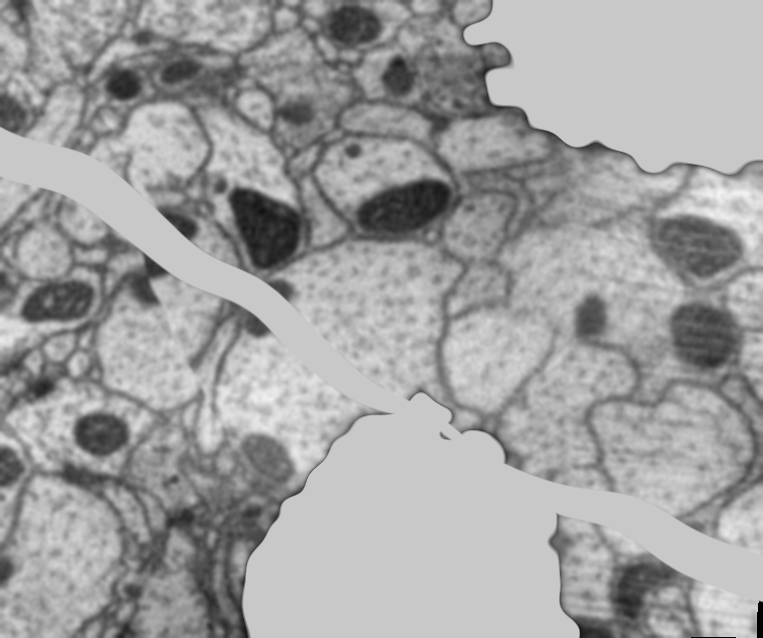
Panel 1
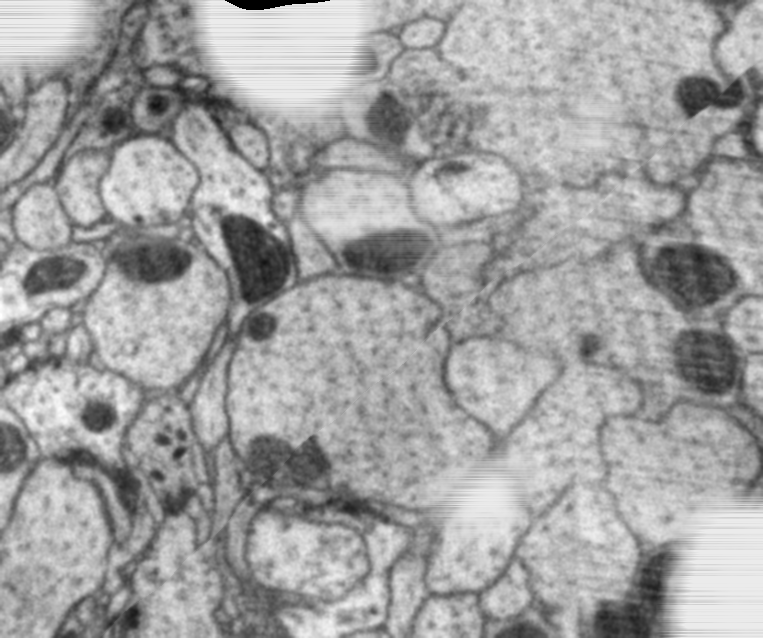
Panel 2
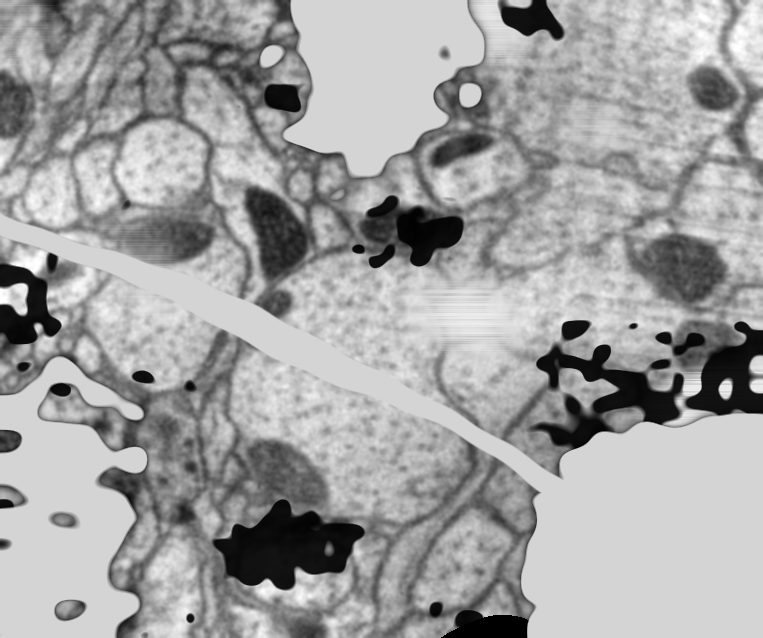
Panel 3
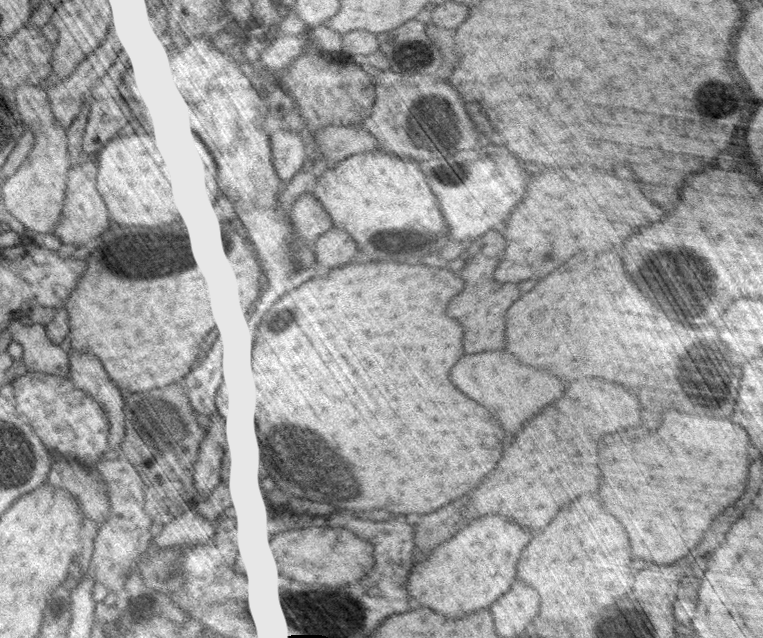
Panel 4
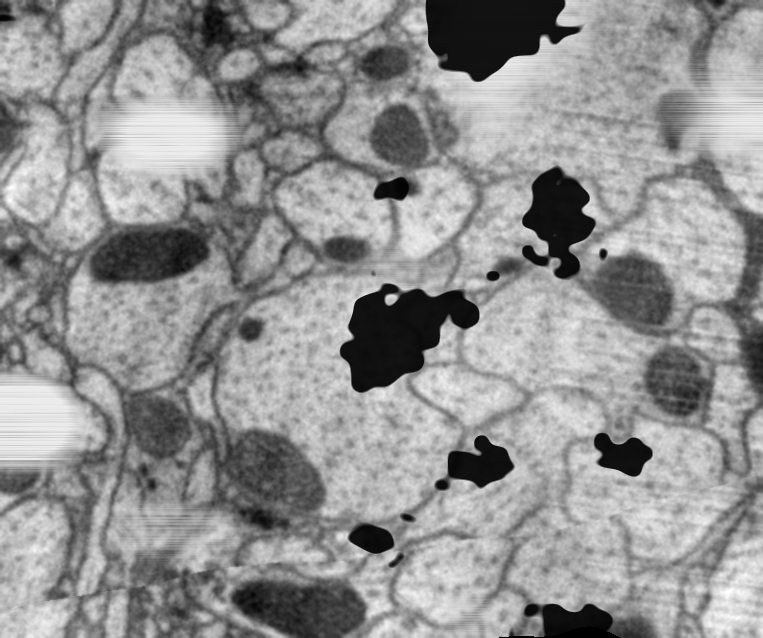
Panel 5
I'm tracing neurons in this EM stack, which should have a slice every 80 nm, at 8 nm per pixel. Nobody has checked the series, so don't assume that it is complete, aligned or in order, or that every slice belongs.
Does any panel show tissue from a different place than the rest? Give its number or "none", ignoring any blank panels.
none

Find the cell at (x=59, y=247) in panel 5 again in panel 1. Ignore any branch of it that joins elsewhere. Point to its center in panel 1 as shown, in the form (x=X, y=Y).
(x=82, y=217)

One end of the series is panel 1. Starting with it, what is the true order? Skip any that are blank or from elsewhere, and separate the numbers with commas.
1, 2, 3, 4, 5

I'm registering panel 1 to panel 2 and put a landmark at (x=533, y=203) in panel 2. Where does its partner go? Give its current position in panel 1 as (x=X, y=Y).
(x=550, y=158)

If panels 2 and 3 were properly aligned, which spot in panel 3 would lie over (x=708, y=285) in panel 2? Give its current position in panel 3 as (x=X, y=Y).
(x=708, y=276)

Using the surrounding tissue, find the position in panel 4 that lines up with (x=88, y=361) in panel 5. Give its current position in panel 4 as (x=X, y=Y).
(x=89, y=361)

